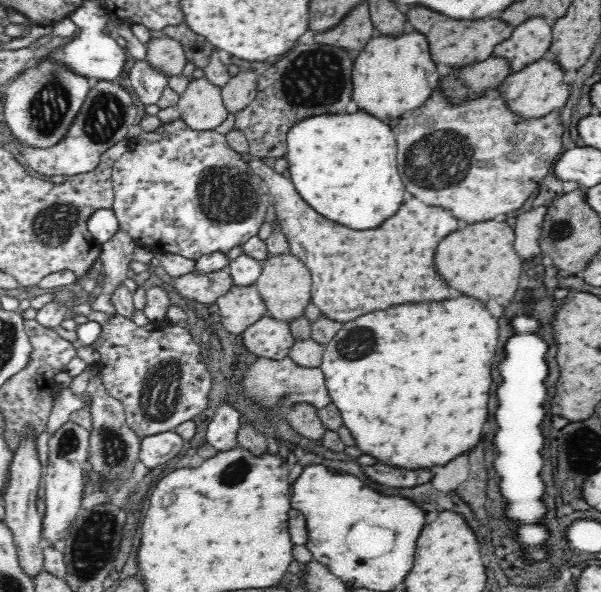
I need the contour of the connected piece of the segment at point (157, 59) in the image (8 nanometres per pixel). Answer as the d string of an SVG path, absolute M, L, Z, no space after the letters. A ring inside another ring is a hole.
M168 36L163 38L150 38L146 43L145 59L152 68L162 72L166 78L182 74L186 65L184 48L178 40Z

